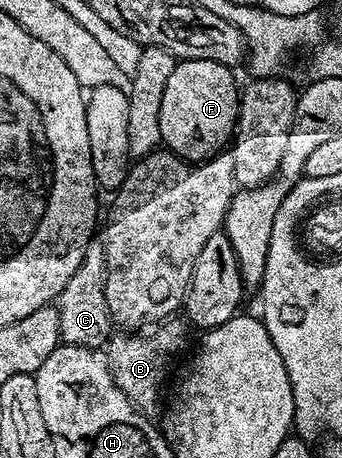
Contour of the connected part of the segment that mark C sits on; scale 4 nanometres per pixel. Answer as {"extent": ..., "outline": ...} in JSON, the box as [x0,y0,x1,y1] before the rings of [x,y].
{"extent":[56,241,112,349],"outline":[[[91,241],[86,247],[76,273],[68,277],[68,285],[58,294],[56,306],[60,317],[61,342],[67,347],[92,347],[102,349],[110,342],[112,320],[104,297],[106,280],[106,249],[101,242]]]}

